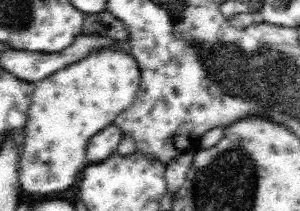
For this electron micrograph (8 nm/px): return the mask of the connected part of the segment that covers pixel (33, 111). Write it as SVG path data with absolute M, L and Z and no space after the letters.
M117 44L93 48L90 54L58 69L45 79L34 82L34 94L27 113L27 135L22 139L23 157L19 159L18 180L27 193L59 193L76 187L82 178L81 165L89 139L104 127L114 123L137 97L140 90L141 70L130 51Z

